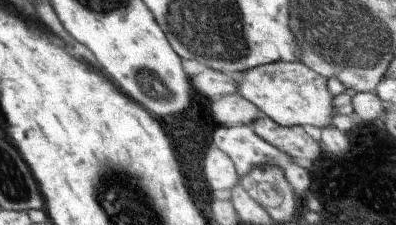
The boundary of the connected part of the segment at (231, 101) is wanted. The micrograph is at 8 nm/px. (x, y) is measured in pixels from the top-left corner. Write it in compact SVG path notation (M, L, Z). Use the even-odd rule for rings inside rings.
M240 94L223 96L209 106L212 106L216 122L222 126L252 125L263 115L255 104Z

